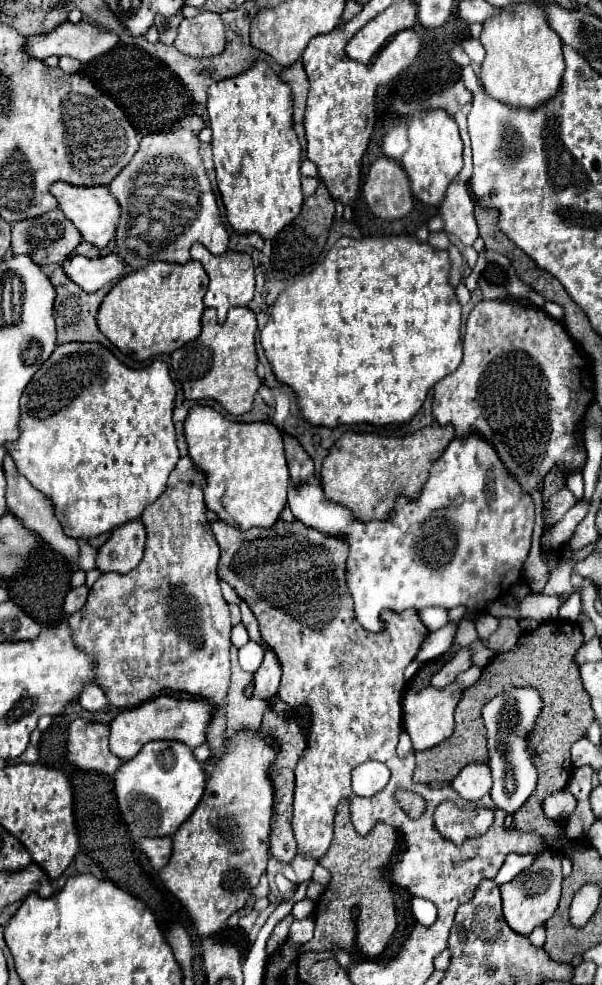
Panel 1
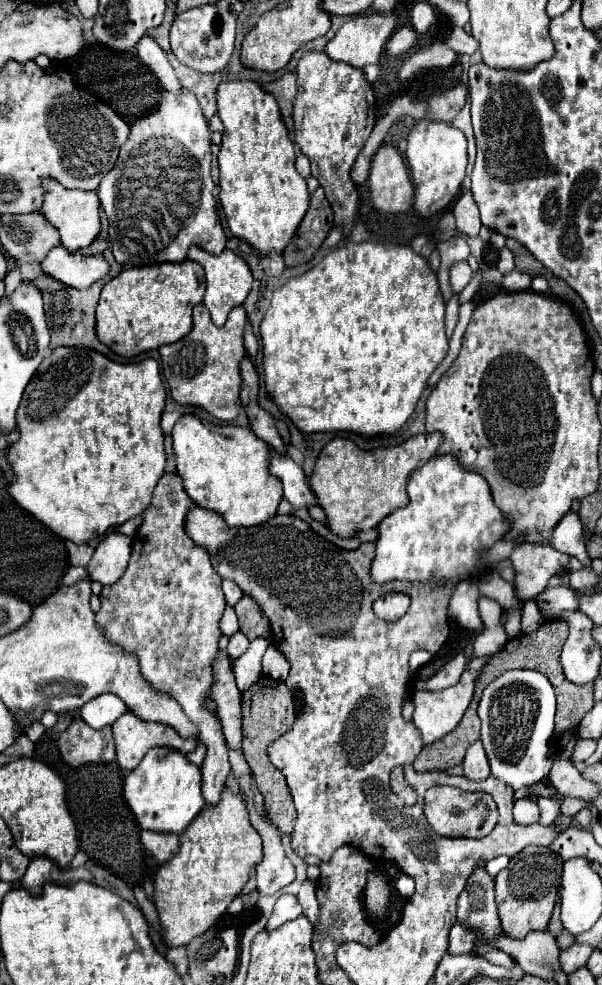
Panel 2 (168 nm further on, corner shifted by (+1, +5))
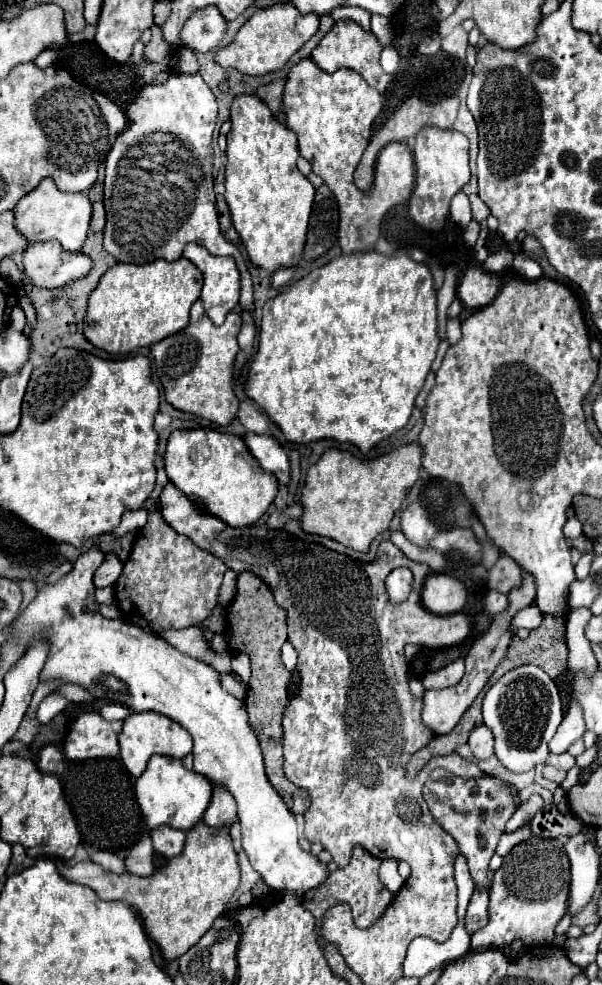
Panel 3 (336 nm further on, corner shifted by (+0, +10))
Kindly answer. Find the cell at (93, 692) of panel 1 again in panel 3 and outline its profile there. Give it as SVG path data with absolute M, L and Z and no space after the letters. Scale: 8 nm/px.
M105 704L99 708L99 716L103 716L103 720L123 720L123 716L127 716L129 712L131 710L121 704Z

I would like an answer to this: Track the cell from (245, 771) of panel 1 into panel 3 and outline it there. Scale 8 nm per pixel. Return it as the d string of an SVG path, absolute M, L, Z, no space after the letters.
M201 822L185 834L187 840L183 852L147 878L127 874L117 876L91 860L69 866L67 862L55 858L55 866L63 878L91 886L99 898L121 900L129 906L135 906L145 922L149 936L159 944L163 958L175 960L211 928L216 918L225 913L229 898L239 886L237 852L233 848L229 828L211 828Z

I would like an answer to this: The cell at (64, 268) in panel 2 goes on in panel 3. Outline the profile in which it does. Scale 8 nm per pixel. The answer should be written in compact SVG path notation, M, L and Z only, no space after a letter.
M55 240L29 244L23 256L25 276L33 286L61 288L87 276L93 262L83 252L65 252Z

